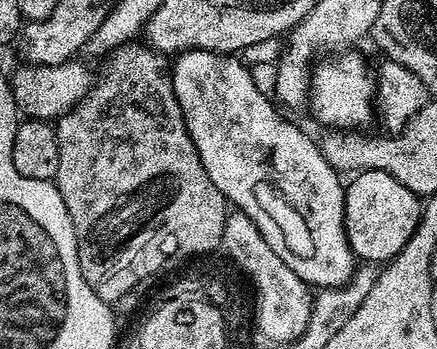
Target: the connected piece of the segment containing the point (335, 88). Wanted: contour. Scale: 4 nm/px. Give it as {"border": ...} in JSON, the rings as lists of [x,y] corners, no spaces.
{"border":[[[344,50],[337,56],[337,60],[321,59],[311,69],[310,109],[329,129],[360,130],[374,120],[374,80],[356,50]]]}

